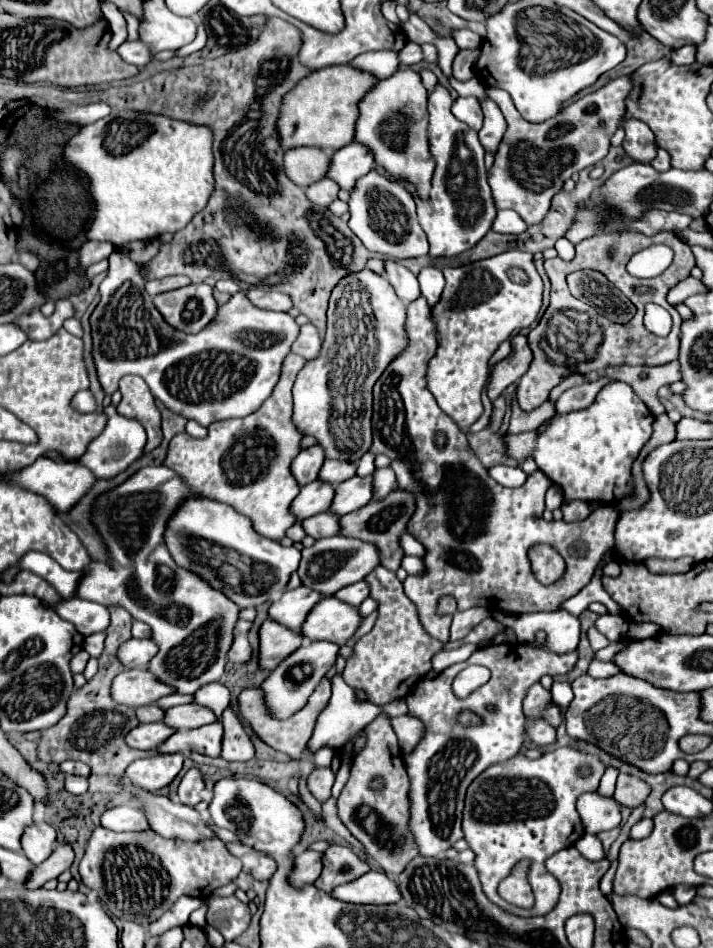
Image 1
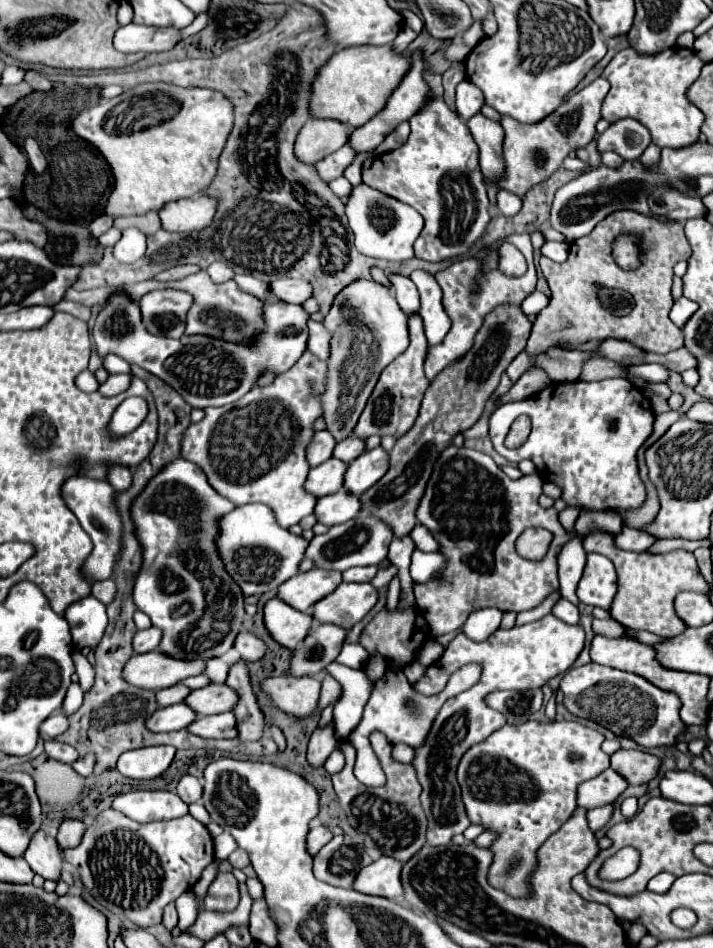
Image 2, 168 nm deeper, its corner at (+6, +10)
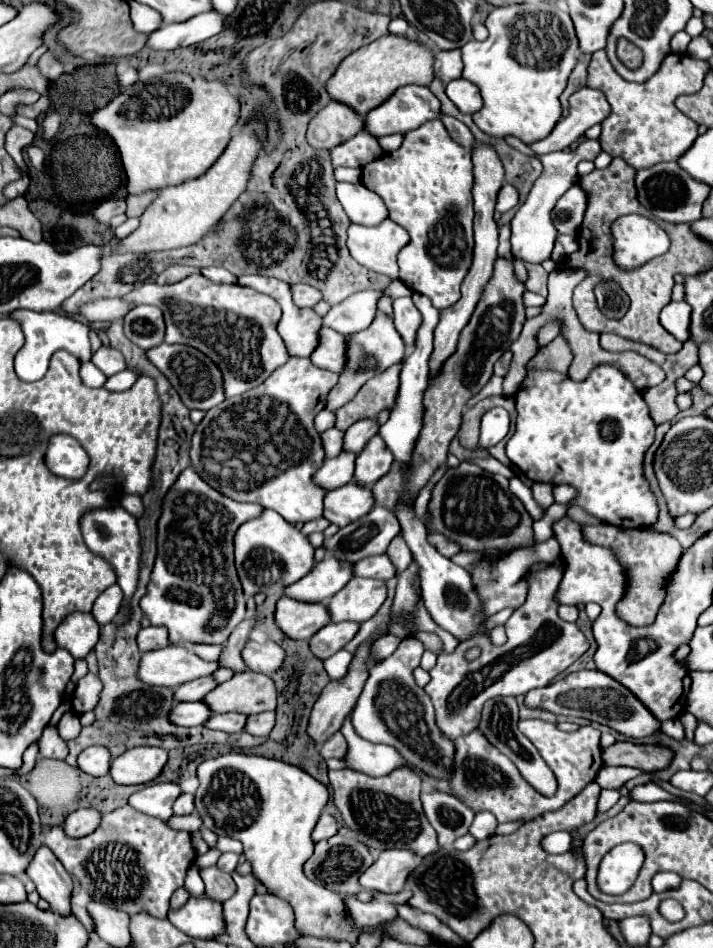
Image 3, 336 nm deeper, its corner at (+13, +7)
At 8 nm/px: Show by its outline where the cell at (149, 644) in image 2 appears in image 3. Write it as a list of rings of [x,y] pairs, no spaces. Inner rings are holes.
[[[146,627],[146,629],[140,629],[138,633],[138,647],[142,653],[146,651],[154,651],[154,649],[162,649],[170,645],[168,641],[168,629],[166,627]]]

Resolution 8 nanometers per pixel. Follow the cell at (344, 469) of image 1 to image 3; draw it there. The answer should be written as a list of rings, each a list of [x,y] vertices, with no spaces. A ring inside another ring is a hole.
[[[360,419],[360,423],[354,423],[348,427],[344,435],[344,451],[354,451],[360,453],[364,445],[370,441],[372,435],[378,433],[378,421],[376,419]]]

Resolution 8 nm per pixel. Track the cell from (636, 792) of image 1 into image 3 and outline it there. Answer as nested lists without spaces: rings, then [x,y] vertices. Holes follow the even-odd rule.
[[[616,741],[602,749],[604,765],[626,765],[640,771],[660,771],[674,759],[672,749],[664,745],[636,745],[630,741]]]

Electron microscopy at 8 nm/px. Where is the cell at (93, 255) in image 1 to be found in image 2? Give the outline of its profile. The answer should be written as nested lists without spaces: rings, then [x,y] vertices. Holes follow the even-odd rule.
[[[101,214],[101,216],[97,216],[97,218],[89,224],[89,232],[91,232],[91,236],[99,238],[99,236],[101,236],[101,234],[105,234],[111,226],[113,226],[113,218],[109,218],[109,216]]]

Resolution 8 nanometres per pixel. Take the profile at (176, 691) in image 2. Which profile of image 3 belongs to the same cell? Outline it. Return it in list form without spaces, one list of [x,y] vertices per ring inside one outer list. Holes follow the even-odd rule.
[[[212,675],[210,677],[200,677],[200,679],[194,679],[194,681],[188,681],[188,683],[180,685],[174,691],[174,699],[176,701],[202,701],[216,685],[218,683]]]

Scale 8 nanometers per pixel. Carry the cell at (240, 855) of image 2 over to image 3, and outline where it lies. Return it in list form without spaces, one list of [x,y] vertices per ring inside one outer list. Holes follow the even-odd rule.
[[[222,853],[216,865],[218,865],[222,871],[232,873],[232,871],[236,869],[236,865],[238,865],[238,855],[236,855],[236,853]]]

